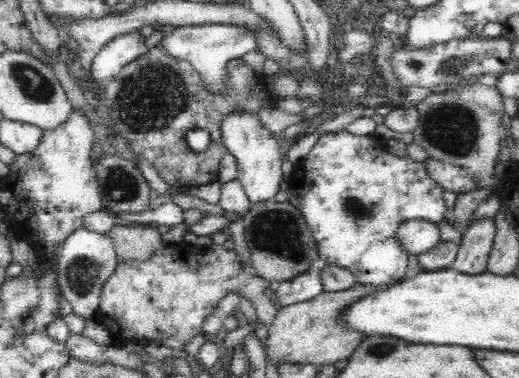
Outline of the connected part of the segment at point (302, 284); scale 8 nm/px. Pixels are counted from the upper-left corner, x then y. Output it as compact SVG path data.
M314 262L306 273L297 278L277 283L274 299L287 307L287 305L309 301L317 297L324 289L320 277L323 266L320 262Z

